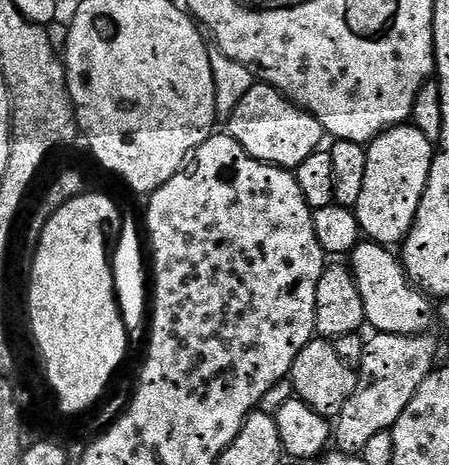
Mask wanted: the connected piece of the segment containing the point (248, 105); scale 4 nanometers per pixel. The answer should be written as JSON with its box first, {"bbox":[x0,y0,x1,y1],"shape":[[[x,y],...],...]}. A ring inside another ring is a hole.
{"bbox":[227,83,323,171],"shape":[[[254,83],[251,91],[243,95],[239,107],[227,119],[227,131],[255,159],[268,165],[278,165],[280,169],[295,171],[307,155],[322,148],[323,130],[305,109],[300,109],[288,101],[278,89],[264,83]]]}

